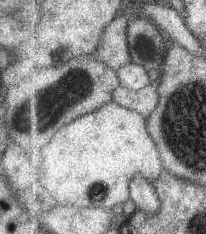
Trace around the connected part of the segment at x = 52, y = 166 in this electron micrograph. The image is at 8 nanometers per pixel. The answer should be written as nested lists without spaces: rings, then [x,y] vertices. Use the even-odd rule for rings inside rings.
[[[116,101],[106,103],[104,107],[83,115],[72,121],[70,125],[59,129],[52,137],[52,141],[45,145],[39,154],[42,160],[43,178],[40,180],[40,188],[35,197],[46,199],[44,193],[48,189],[56,197],[56,203],[64,206],[113,209],[118,203],[123,205],[131,199],[131,181],[137,175],[146,177],[154,185],[164,171],[158,147],[148,129],[147,118]]]

